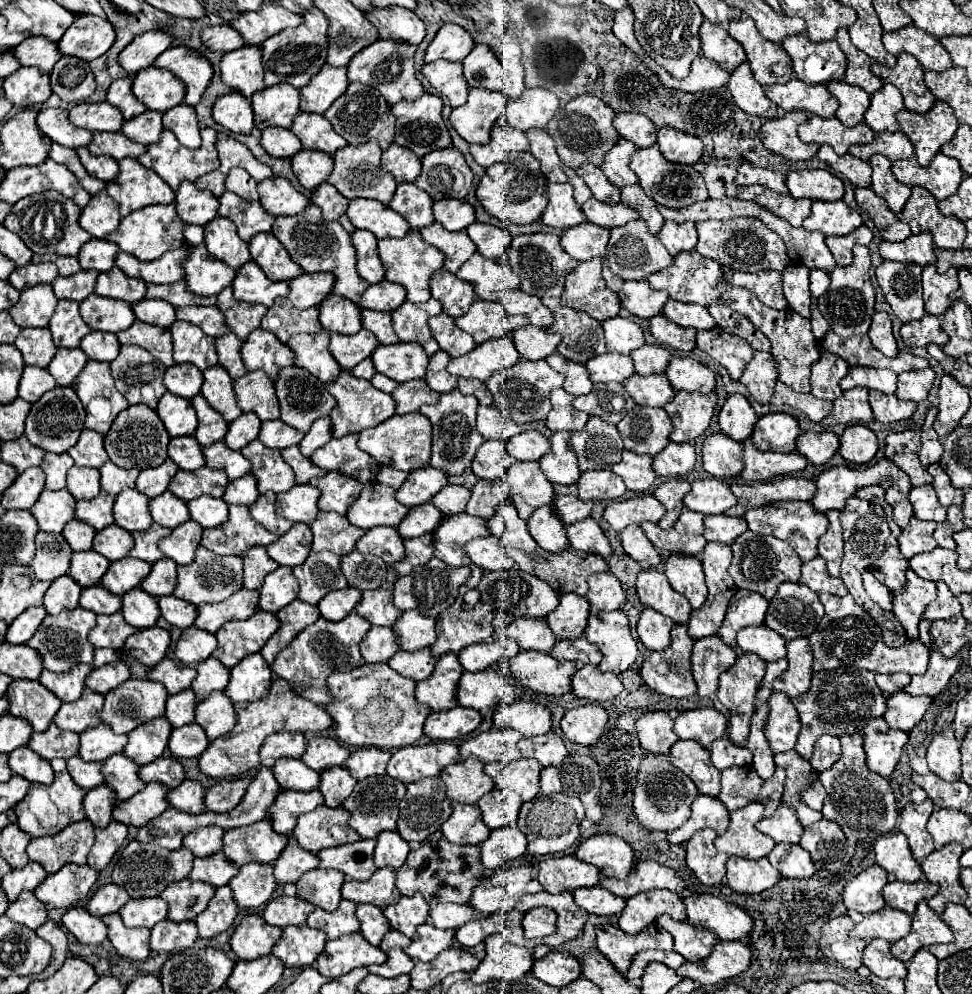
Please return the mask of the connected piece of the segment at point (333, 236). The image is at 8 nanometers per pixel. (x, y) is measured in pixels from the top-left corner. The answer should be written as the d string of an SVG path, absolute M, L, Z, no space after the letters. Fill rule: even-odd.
M310 205L304 213L290 215L290 217L278 217L274 221L272 233L278 237L278 241L288 249L290 257L306 271L306 273L318 273L328 271L336 275L334 291L336 295L342 295L354 303L360 301L360 295L368 287L368 281L364 281L356 271L356 249L350 241L350 235L344 231L344 227L338 221L326 223L320 215L320 209L316 205Z

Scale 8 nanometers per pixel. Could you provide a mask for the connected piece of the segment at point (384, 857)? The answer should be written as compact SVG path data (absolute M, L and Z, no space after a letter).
M382 831L376 839L376 851L374 851L374 865L380 867L392 867L400 869L408 855L408 843L396 833L396 831Z

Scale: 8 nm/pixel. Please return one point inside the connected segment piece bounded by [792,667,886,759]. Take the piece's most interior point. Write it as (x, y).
(840, 702)

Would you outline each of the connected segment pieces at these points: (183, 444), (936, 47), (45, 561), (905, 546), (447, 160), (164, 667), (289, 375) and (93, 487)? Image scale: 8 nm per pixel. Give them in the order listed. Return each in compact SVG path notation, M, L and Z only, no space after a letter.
M192 435L170 439L168 457L184 471L194 471L198 467L204 467L204 463L206 463L204 455L202 455L202 447L198 445L198 441Z
M908 25L894 33L884 33L882 37L884 47L888 53L910 53L918 59L918 63L926 71L948 71L952 69L952 59L948 51L942 47L942 43L928 35L926 31L920 31L914 25Z
M38 531L36 557L30 563L30 569L38 579L54 581L56 577L62 577L68 573L70 555L72 555L72 549L70 545L66 545L66 539L62 535Z
M910 519L910 525L906 529L902 529L902 535L898 537L900 543L900 551L906 559L918 555L918 553L928 553L932 549L936 549L936 541L932 537L936 529L934 521L918 521L918 519Z
M446 147L422 157L422 173L416 185L434 201L464 199L472 185L472 171L456 147Z
M162 659L156 667L148 671L148 677L162 683L170 695L180 693L190 687L192 679L196 677L196 669L188 665L180 665L172 659Z
M300 367L282 369L280 377L274 385L276 385L278 401L280 401L280 419L284 423L288 423L290 427L294 427L298 431L304 431L304 433L310 429L314 419L330 415L332 407L336 405L334 397L326 391L326 385L318 377L314 377L312 373L308 373L306 369L300 369Z
M72 467L68 471L66 479L66 489L70 495L78 499L92 499L100 493L100 473L98 469L82 469L82 467Z

